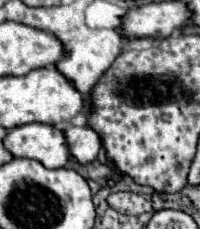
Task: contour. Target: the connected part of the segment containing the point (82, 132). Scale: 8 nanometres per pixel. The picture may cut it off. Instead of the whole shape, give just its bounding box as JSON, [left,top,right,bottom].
[63,124,101,164]

